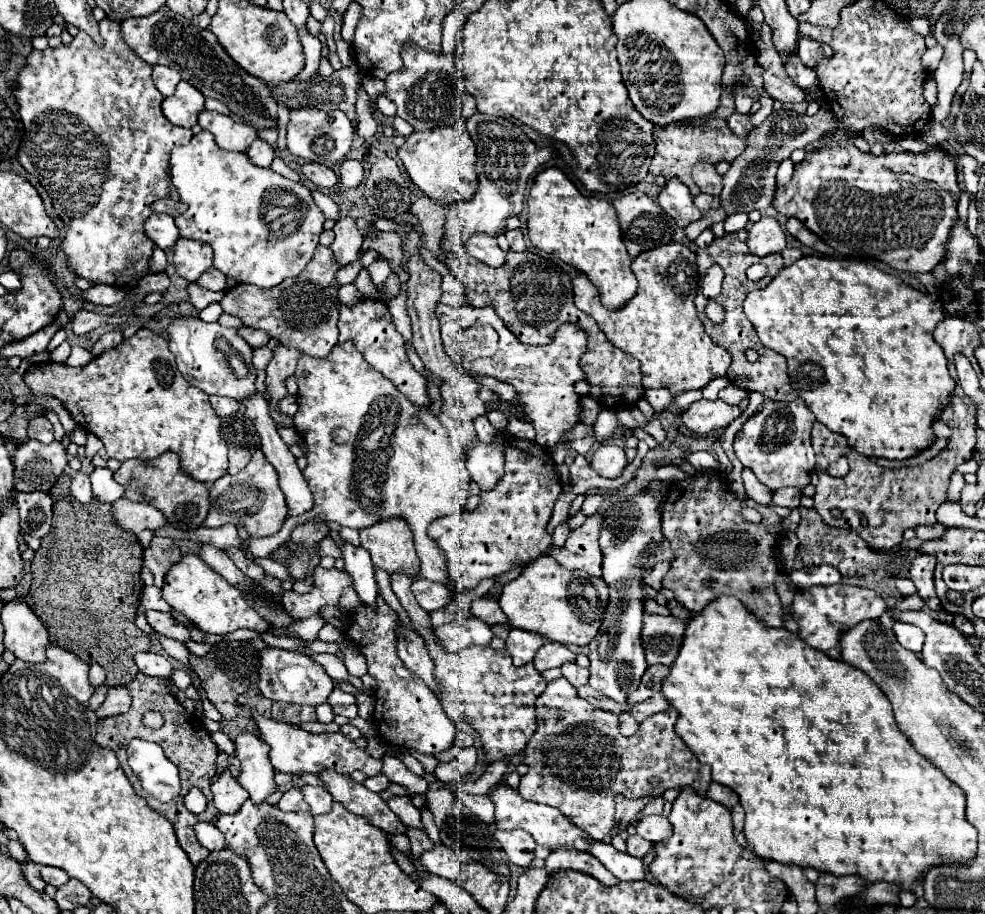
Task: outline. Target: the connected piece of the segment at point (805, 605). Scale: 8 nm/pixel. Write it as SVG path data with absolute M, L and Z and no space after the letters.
M832 584L828 588L812 586L804 590L796 590L792 602L792 616L798 622L798 636L812 648L824 652L830 658L840 658L840 638L846 630L854 628L862 620L878 620L886 610L884 598L880 598L874 590L848 586L848 584Z

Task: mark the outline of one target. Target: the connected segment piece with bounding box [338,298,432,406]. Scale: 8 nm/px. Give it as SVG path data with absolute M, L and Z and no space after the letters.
M362 298L358 304L354 306L340 306L340 316L338 316L338 342L346 342L352 340L356 350L364 356L364 360L378 370L380 374L384 374L412 404L416 406L430 406L430 396L428 396L428 382L424 380L424 376L420 376L408 356L406 356L406 346L404 340L400 336L400 332L396 332L392 316L388 312L388 306L380 300L370 300L370 298Z

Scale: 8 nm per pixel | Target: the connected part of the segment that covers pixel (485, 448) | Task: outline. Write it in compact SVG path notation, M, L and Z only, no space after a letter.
M476 442L468 452L468 470L480 490L492 490L504 476L504 444Z

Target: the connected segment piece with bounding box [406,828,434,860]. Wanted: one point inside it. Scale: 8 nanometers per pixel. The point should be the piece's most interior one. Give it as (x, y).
(419, 842)

